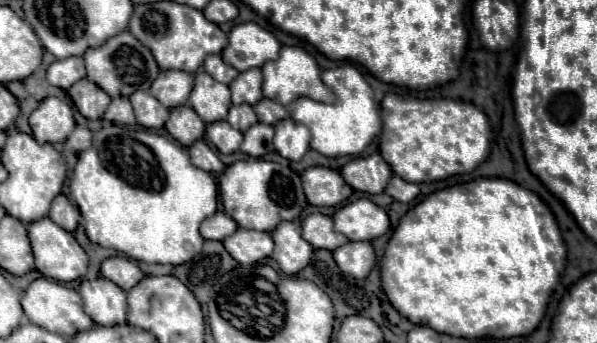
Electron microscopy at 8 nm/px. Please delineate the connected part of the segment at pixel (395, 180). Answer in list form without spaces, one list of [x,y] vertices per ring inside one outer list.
[[[394,175],[386,187],[386,193],[402,203],[410,203],[412,199],[416,199],[416,195],[420,193],[420,187],[416,183],[408,183],[404,179],[400,179],[398,175]]]

